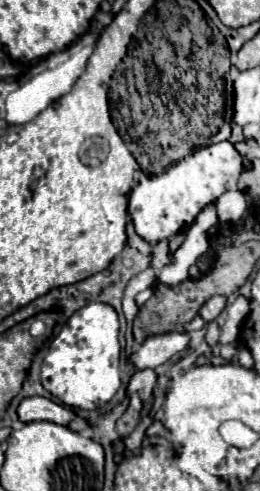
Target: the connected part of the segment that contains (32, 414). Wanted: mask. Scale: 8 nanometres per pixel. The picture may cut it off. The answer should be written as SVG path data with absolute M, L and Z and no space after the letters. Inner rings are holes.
M24 397L20 405L16 407L16 415L20 423L32 423L32 421L52 421L56 425L68 427L72 431L82 431L88 429L88 423L74 415L70 409L52 403L46 397Z

